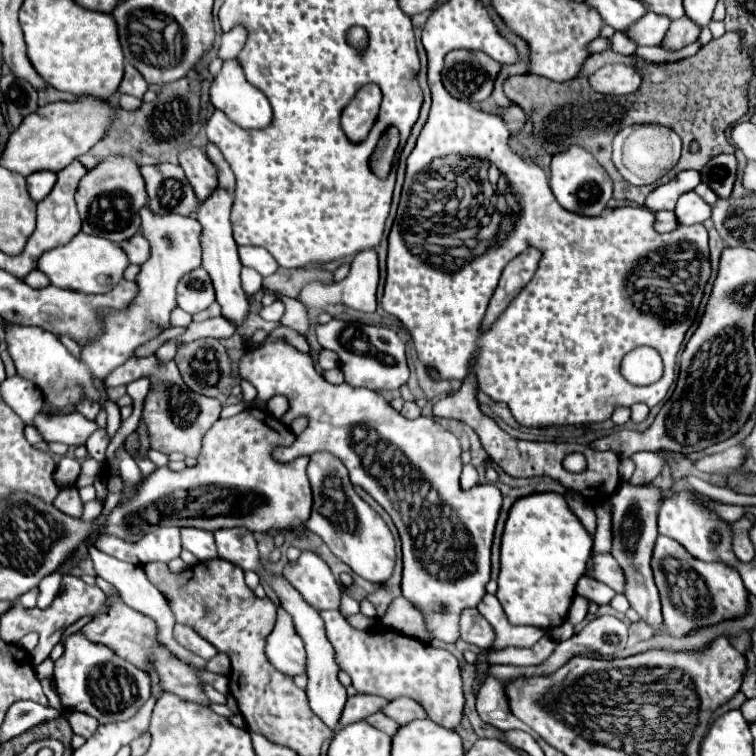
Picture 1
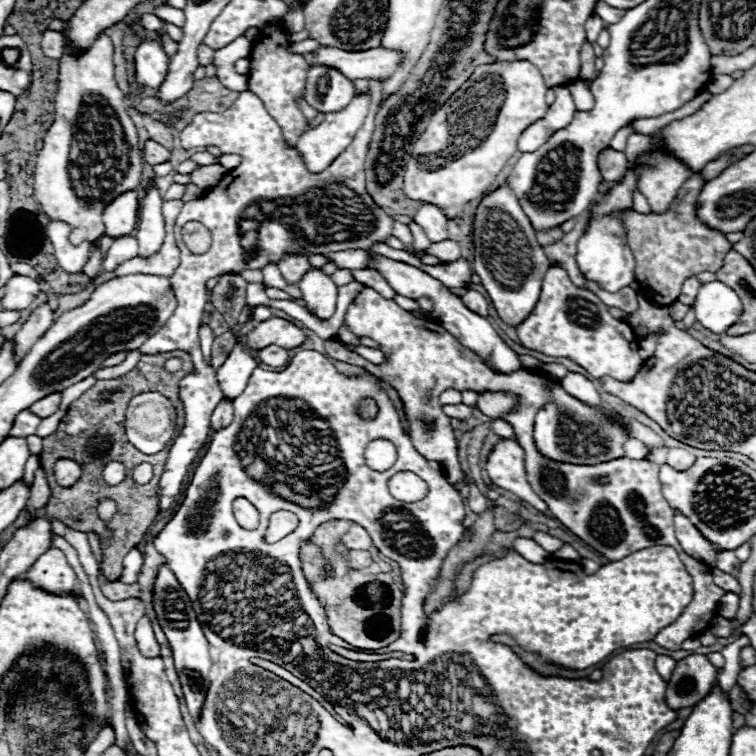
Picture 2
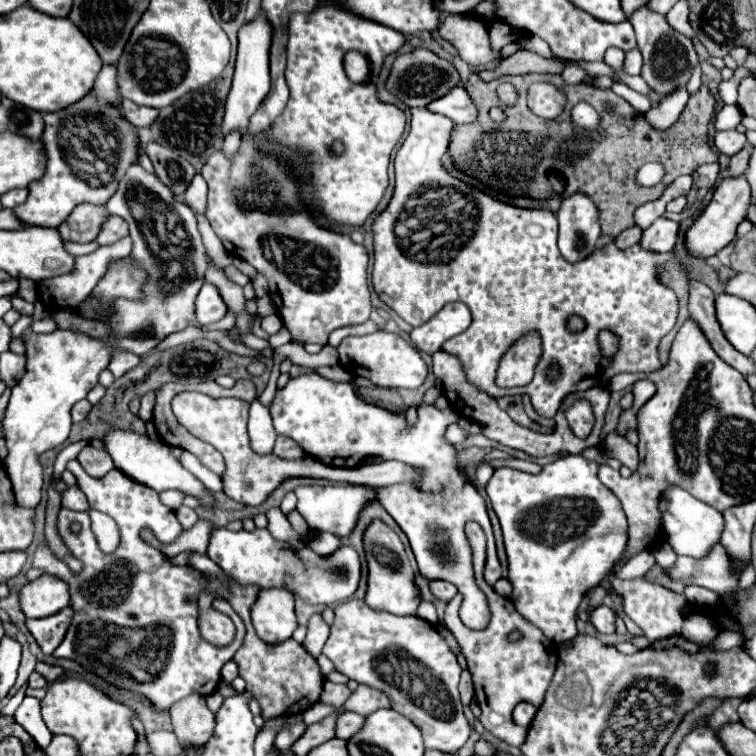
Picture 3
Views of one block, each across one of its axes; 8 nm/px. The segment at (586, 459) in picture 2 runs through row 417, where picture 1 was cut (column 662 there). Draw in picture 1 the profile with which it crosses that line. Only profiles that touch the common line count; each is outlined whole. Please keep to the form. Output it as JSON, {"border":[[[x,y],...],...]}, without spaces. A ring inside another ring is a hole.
{"border":[[[658,536],[656,540],[652,554],[652,570],[656,586],[660,590],[664,624],[674,636],[684,636],[698,626],[716,624],[726,618],[736,618],[748,608],[748,592],[736,570],[724,566],[724,562],[698,560],[690,556],[682,544],[668,536]]]}

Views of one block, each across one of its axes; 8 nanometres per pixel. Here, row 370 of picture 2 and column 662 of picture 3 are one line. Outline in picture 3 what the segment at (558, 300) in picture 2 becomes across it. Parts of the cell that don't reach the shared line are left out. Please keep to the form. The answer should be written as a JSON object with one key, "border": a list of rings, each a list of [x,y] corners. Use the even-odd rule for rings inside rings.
{"border":[[[614,578],[612,588],[618,594],[624,596],[624,612],[642,628],[644,636],[650,642],[680,634],[680,628],[682,628],[682,622],[684,622],[684,604],[686,604],[686,598],[682,594],[676,594],[676,592],[666,590],[666,588],[658,586],[658,584],[652,584],[646,578],[628,580],[628,582],[622,582],[622,580]]]}

